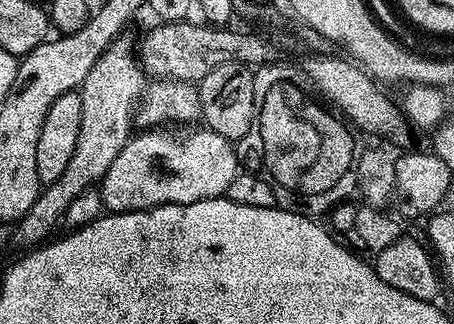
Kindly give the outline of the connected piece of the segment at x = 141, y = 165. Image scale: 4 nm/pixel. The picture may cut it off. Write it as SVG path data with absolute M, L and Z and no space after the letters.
M207 126L196 127L176 133L144 130L133 135L99 181L103 207L108 212L141 212L159 204L189 204L223 197L242 168L237 149L222 134L210 131Z

